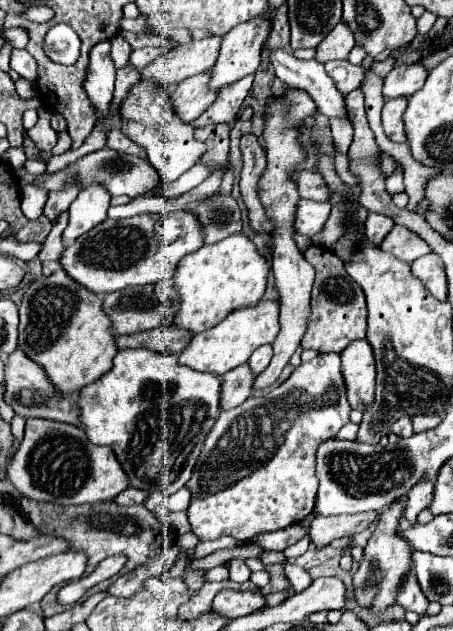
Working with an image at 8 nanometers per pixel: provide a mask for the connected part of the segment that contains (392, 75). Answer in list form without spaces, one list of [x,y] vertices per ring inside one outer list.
[[[422,63],[396,67],[384,77],[382,95],[384,95],[384,99],[398,99],[398,97],[408,99],[418,89],[422,89],[426,77],[428,77],[428,69]]]

